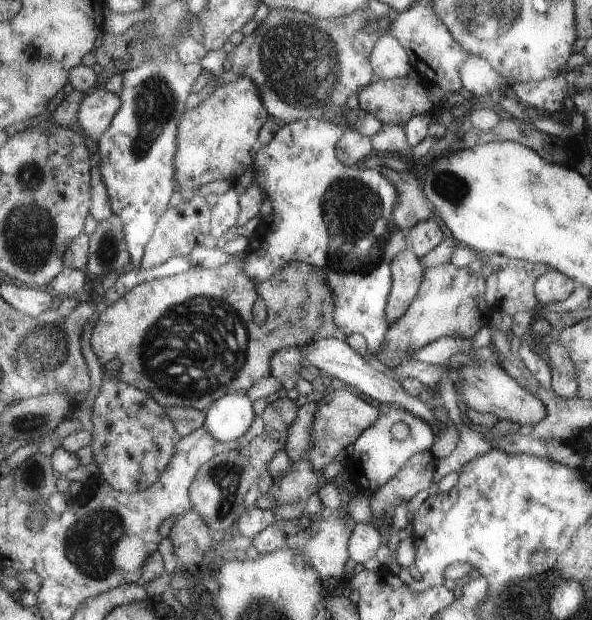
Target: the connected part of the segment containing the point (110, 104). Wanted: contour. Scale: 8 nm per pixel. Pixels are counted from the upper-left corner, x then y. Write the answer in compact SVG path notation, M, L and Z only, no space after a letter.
M95 87L85 94L78 113L82 131L98 142L100 137L112 126L121 109L123 99L105 88Z

